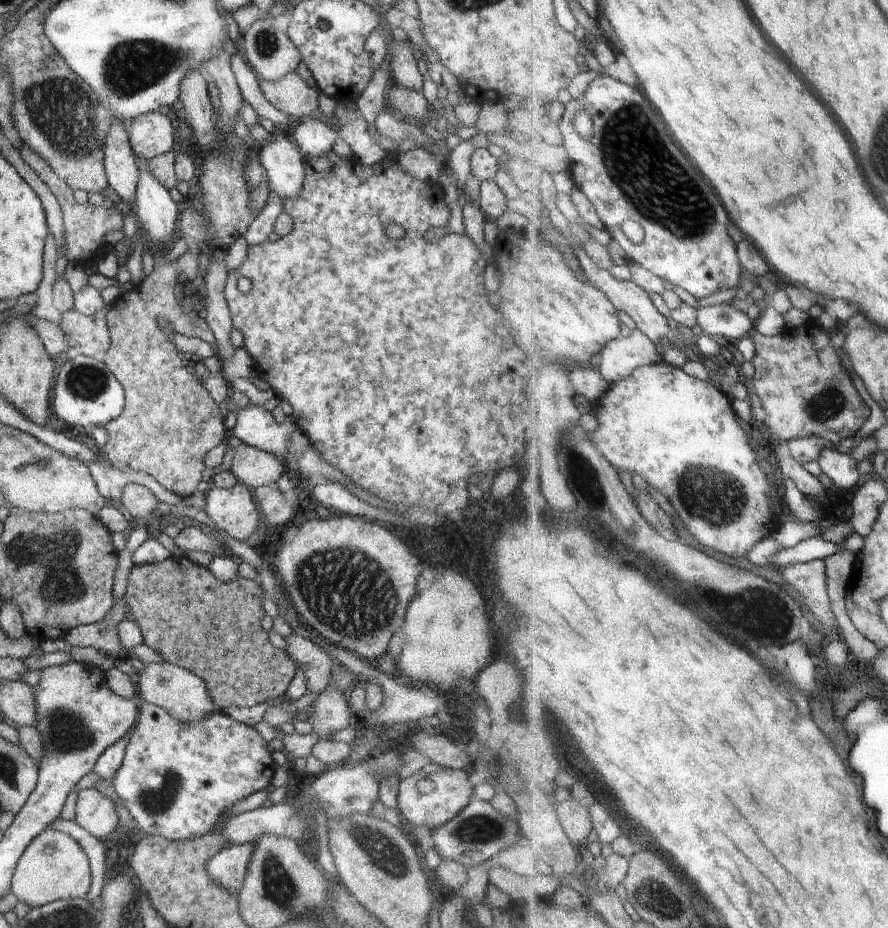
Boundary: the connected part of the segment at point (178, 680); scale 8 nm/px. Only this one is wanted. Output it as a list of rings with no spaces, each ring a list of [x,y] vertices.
[[[150,663],[138,672],[137,692],[146,702],[160,706],[177,721],[189,723],[200,720],[206,713],[218,711],[219,708],[209,697],[205,684],[193,672],[184,667],[170,663]]]

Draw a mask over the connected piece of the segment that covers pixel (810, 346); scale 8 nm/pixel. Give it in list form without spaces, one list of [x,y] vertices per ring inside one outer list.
[[[818,323],[814,324],[814,329],[798,326],[792,332],[778,336],[764,336],[752,325],[750,336],[757,342],[758,356],[754,360],[757,373],[753,381],[762,400],[762,411],[759,415],[779,438],[789,441],[796,437],[822,437],[837,446],[843,440],[856,436],[870,420],[870,406],[862,398],[857,384],[852,381],[850,372],[844,368],[842,356],[832,344],[832,338]]]

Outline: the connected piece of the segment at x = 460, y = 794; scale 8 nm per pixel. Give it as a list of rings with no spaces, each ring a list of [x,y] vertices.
[[[432,764],[429,768],[417,770],[413,775],[399,781],[398,804],[401,813],[414,826],[427,826],[432,830],[451,821],[468,806],[473,787],[463,769],[447,769]]]

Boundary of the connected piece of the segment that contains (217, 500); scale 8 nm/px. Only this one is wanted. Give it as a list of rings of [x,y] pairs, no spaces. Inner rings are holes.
[[[238,482],[229,489],[212,485],[206,495],[206,514],[232,538],[245,541],[262,526],[262,515],[257,509],[252,490],[244,483]]]

